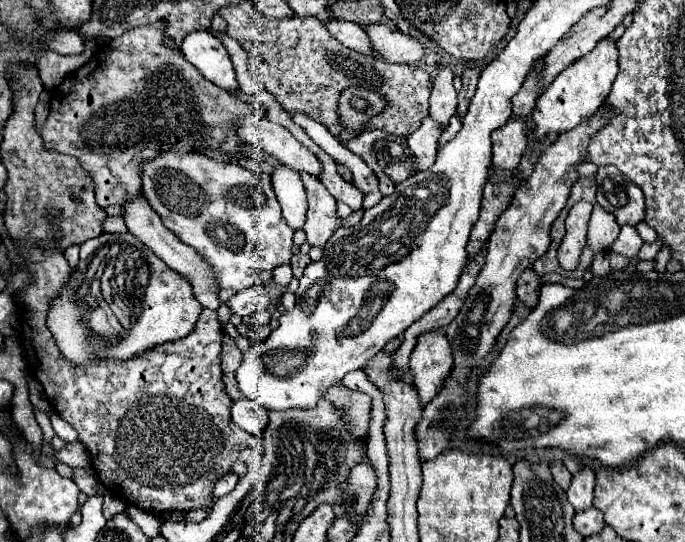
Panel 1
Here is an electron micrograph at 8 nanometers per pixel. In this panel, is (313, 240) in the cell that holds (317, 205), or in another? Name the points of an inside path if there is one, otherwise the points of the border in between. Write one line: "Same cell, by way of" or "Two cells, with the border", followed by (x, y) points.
Same cell, by way of (315, 223)

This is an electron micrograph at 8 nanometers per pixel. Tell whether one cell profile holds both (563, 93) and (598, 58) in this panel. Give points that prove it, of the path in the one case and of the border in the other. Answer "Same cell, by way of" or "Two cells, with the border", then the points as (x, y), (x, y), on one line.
Same cell, by way of (565, 95)

